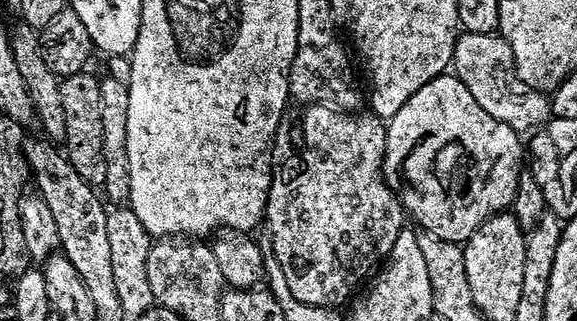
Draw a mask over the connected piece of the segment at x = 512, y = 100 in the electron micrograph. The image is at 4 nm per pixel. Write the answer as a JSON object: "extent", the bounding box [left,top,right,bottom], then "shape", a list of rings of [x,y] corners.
{"extent":[451,31,550,134],"shape":[[[461,31],[453,48],[451,71],[463,86],[470,90],[471,97],[482,110],[500,122],[511,124],[520,134],[535,133],[550,119],[549,97],[542,92],[534,92],[523,87],[516,78],[516,63],[510,46],[503,36],[495,31],[490,33],[470,33]]]}

